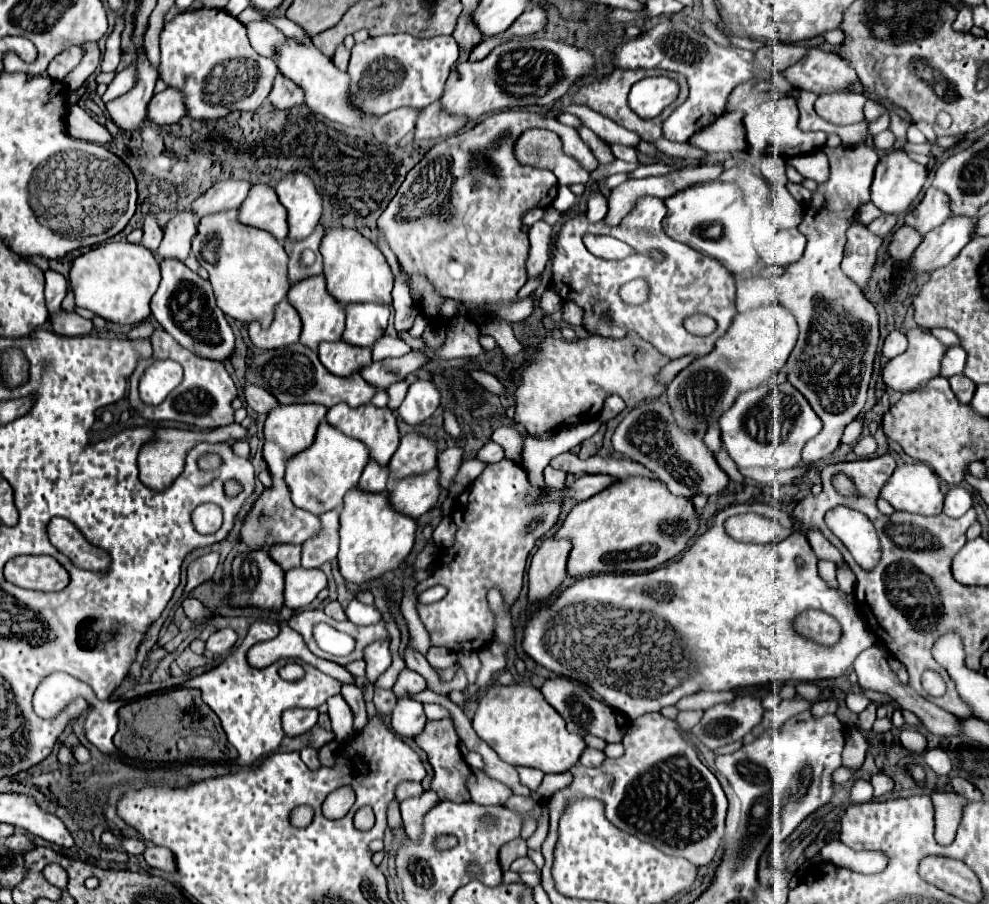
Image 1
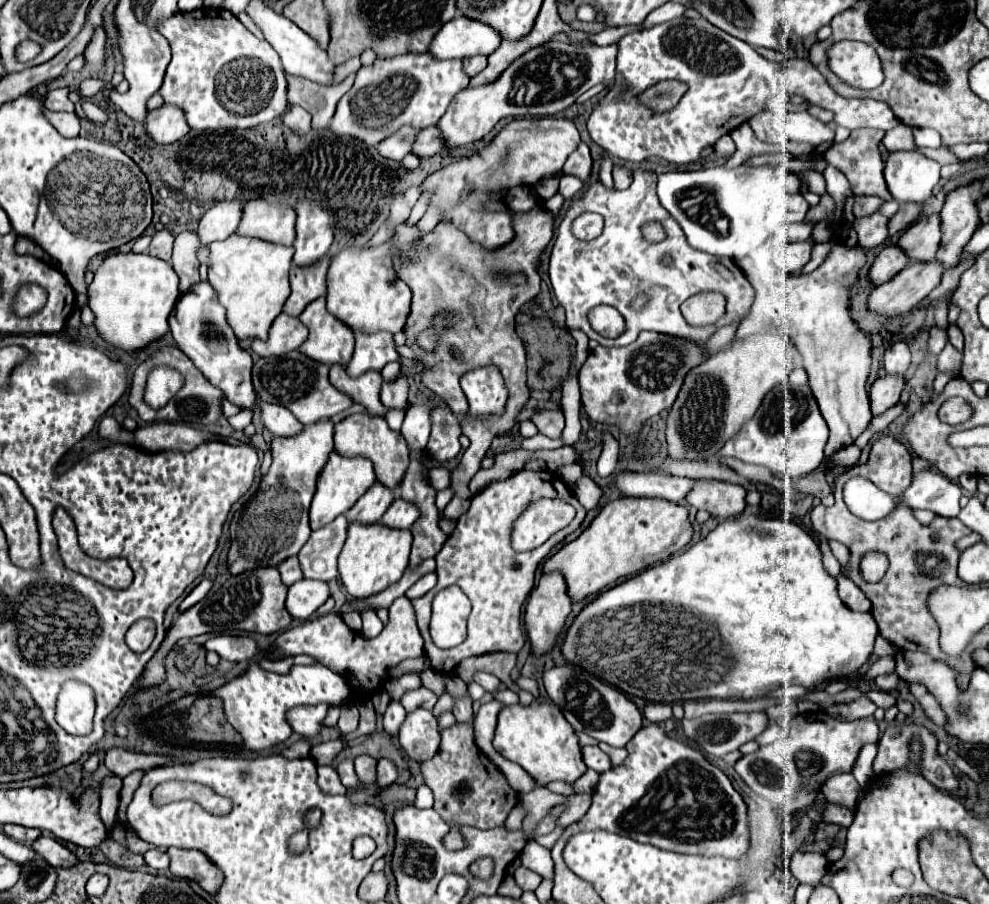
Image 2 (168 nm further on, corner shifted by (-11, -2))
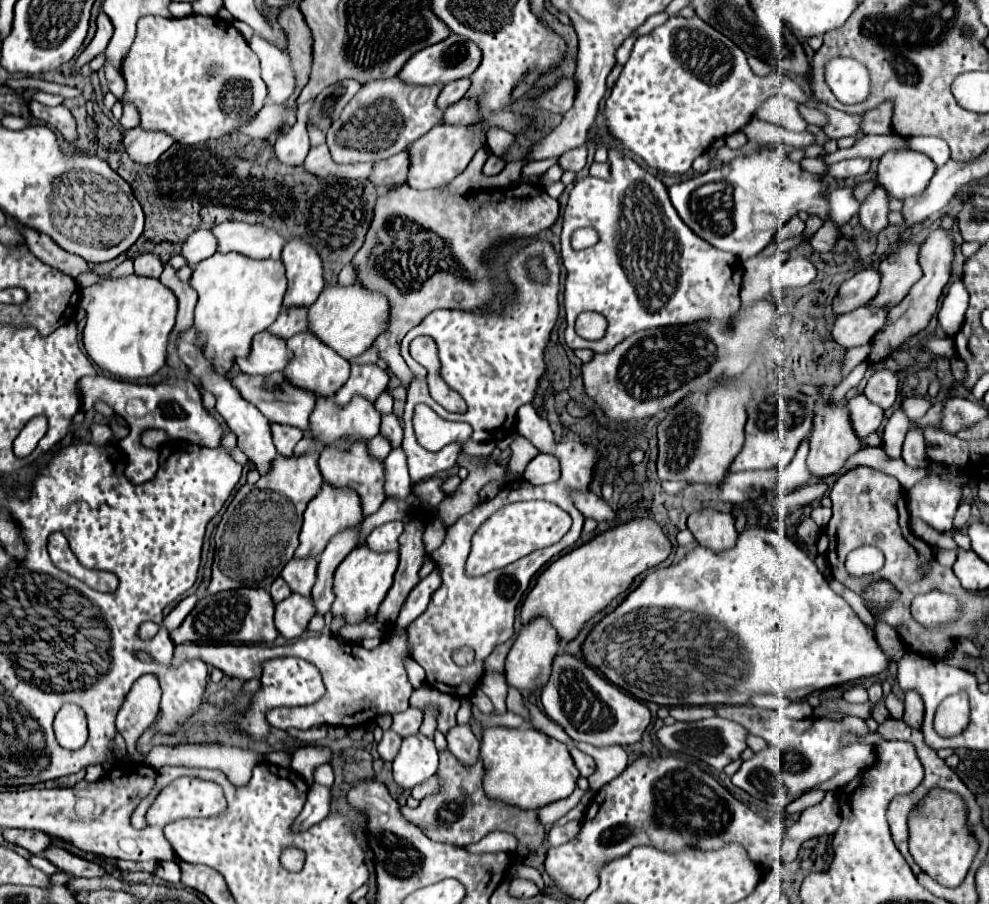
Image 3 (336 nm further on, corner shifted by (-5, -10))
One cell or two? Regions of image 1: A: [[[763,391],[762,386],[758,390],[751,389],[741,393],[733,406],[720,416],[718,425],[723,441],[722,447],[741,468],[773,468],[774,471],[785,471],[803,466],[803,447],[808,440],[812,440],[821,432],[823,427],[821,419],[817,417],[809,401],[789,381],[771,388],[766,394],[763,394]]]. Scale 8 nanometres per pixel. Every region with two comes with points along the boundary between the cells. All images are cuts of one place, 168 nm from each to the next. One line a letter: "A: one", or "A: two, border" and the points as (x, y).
A: one

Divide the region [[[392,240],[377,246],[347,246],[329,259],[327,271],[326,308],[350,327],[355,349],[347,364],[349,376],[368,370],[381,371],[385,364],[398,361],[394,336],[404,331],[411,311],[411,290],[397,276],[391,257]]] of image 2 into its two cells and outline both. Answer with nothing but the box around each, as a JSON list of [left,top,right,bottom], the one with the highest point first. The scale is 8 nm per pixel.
[[326,240,411,335],[347,330,398,377]]

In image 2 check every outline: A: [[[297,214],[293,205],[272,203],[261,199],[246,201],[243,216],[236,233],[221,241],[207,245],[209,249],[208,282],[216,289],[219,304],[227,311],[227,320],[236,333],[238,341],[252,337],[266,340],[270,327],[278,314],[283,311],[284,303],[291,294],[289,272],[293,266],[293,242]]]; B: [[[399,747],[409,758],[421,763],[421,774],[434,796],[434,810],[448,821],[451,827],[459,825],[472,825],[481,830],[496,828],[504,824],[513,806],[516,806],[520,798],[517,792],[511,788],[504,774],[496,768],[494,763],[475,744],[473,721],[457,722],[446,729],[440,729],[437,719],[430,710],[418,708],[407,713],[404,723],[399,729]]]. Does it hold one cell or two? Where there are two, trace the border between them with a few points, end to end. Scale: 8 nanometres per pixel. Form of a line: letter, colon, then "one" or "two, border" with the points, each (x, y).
A: two, border (235, 234), (240, 233), (266, 239), (274, 243), (292, 245)
B: two, border (441, 729), (439, 732), (440, 740), (435, 754), (421, 763)

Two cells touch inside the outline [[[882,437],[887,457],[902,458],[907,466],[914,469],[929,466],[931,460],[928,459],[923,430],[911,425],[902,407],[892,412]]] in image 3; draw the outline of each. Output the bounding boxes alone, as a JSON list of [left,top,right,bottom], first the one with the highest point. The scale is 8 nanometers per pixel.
[[882,407,911,458],[901,426,931,469]]

